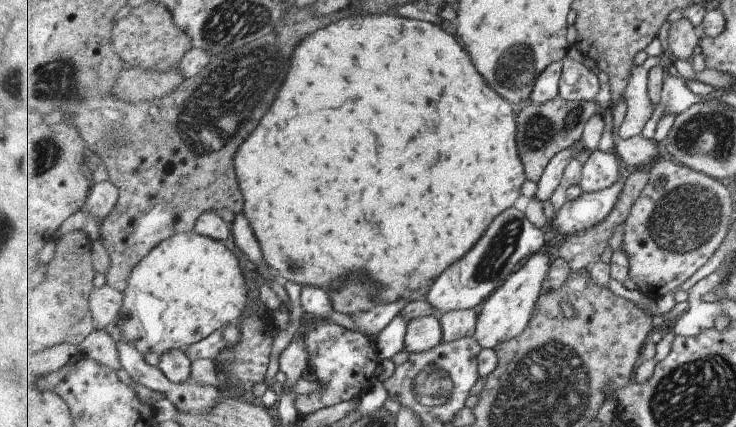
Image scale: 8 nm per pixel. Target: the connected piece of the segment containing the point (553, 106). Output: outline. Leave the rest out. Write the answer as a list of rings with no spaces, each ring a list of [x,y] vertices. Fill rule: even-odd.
[[[559,96],[543,104],[530,100],[527,104],[520,106],[517,115],[517,144],[525,163],[527,180],[538,183],[551,160],[559,152],[567,150],[583,138],[585,124],[593,115],[600,116],[595,99],[589,102],[587,100],[567,102]]]

